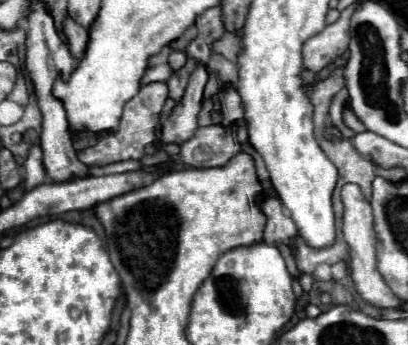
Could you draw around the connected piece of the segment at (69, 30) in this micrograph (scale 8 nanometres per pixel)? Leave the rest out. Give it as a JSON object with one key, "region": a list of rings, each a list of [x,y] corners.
{"region":[[[65,18],[63,20],[63,32],[67,36],[67,44],[69,44],[69,52],[75,56],[75,58],[81,58],[81,54],[85,52],[85,42],[89,40],[89,32],[73,22],[71,18]]]}

